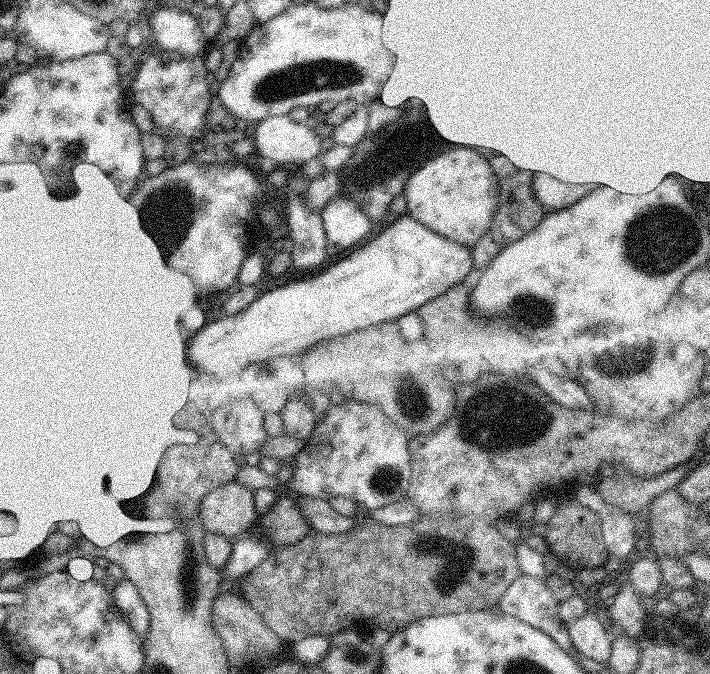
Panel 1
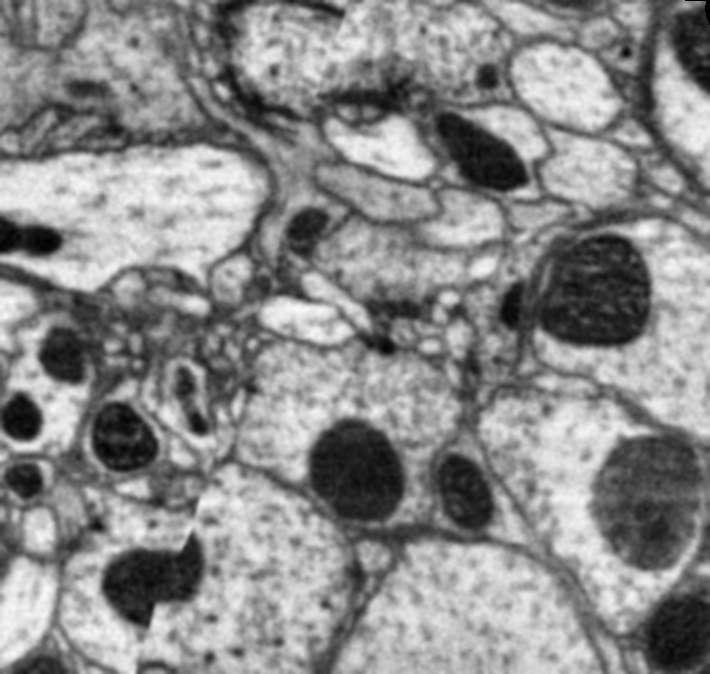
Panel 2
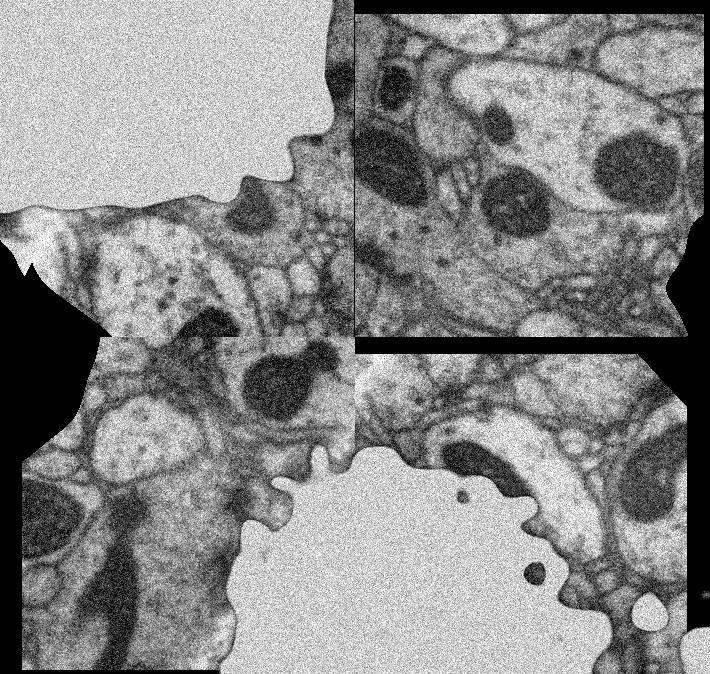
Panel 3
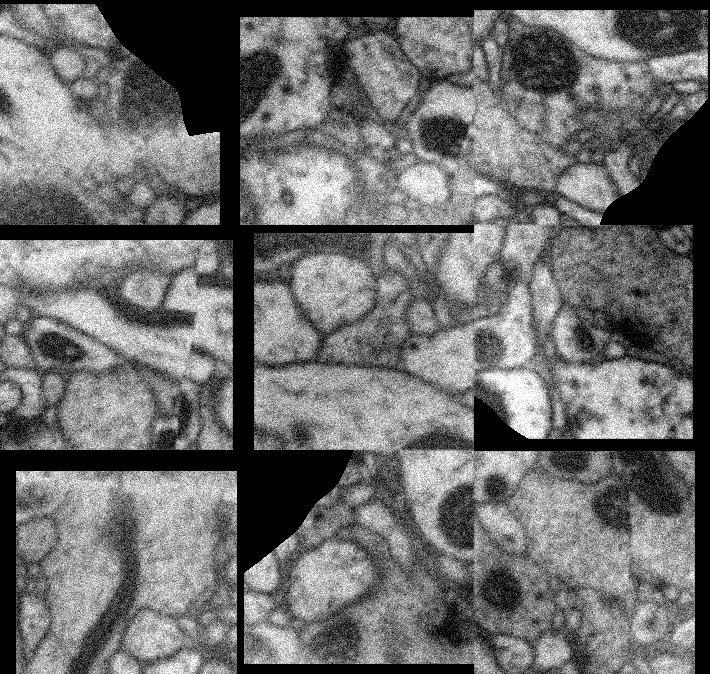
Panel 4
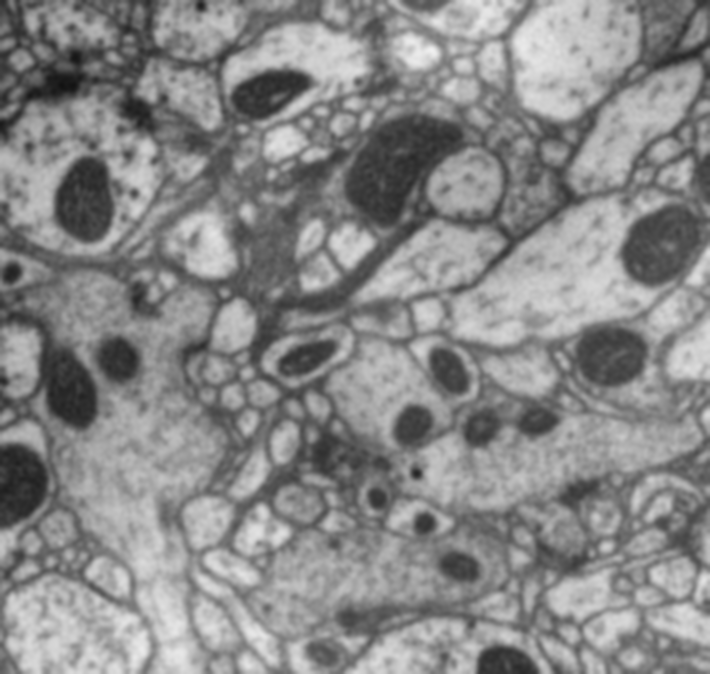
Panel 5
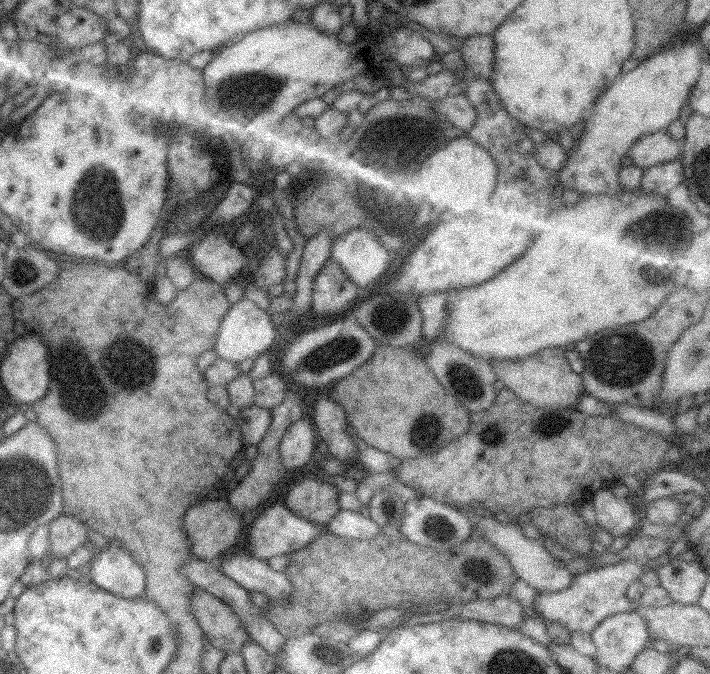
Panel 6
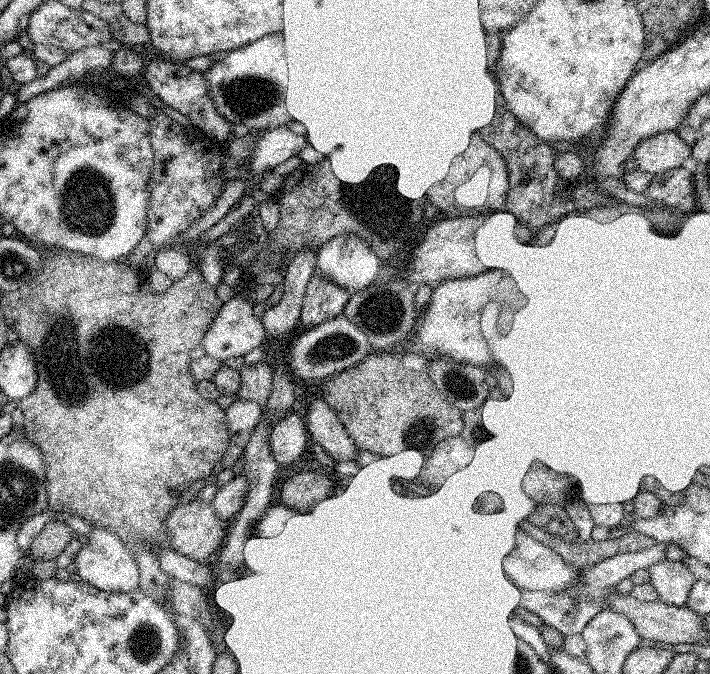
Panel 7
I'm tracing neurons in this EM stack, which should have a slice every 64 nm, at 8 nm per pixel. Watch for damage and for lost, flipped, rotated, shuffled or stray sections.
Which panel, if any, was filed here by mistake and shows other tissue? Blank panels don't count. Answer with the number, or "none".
2

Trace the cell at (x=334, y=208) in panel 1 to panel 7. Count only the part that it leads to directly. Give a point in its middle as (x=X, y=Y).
(x=347, y=261)

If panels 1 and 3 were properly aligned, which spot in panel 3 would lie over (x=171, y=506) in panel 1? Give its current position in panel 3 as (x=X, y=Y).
(x=114, y=649)

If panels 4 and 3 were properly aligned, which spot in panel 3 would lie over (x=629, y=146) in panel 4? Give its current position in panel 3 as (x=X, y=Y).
(x=594, y=295)

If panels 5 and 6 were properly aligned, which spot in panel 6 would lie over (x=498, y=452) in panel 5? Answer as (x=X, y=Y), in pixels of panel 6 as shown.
(x=508, y=455)

